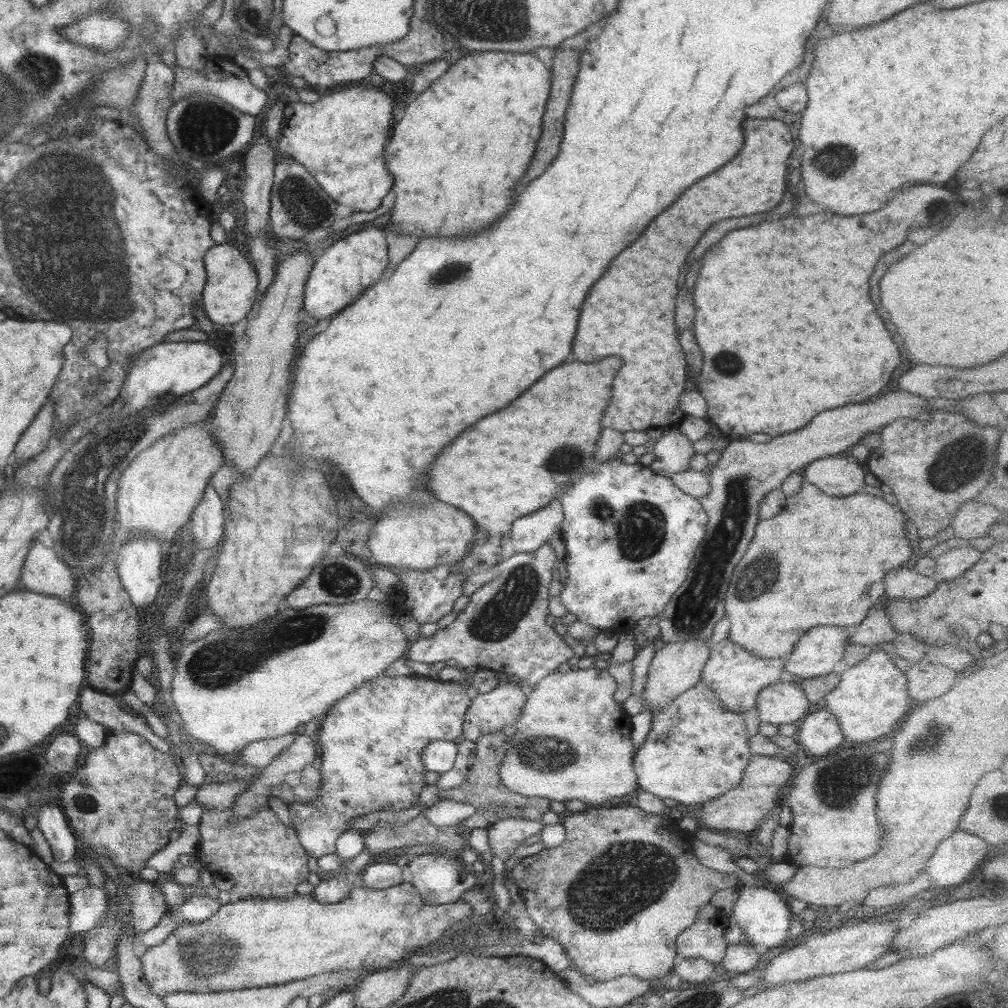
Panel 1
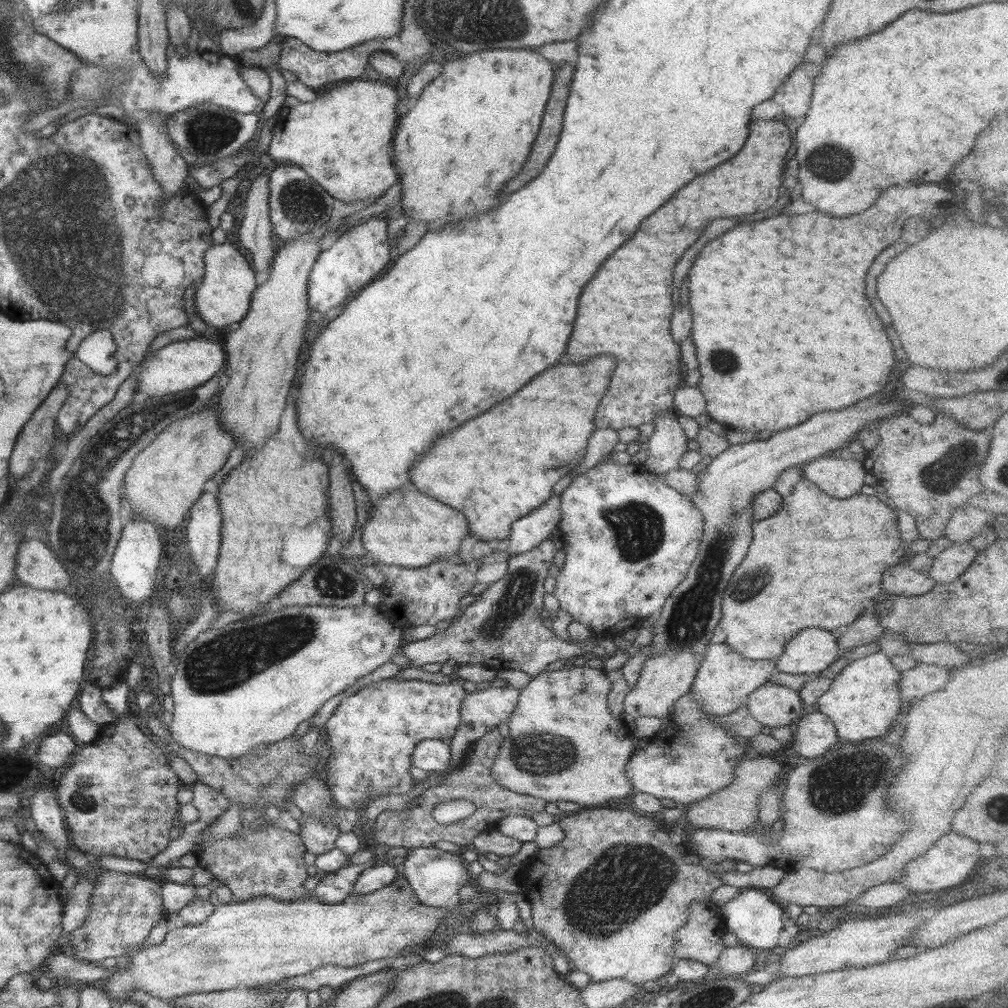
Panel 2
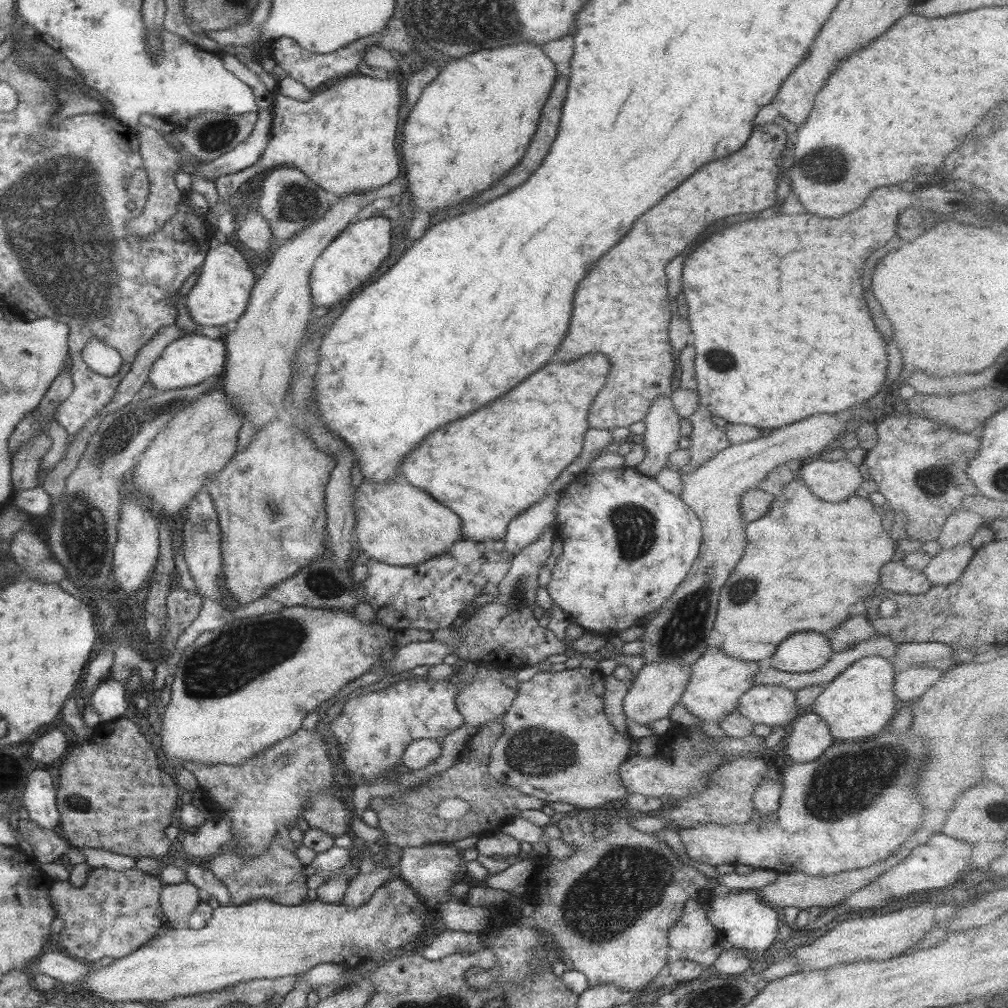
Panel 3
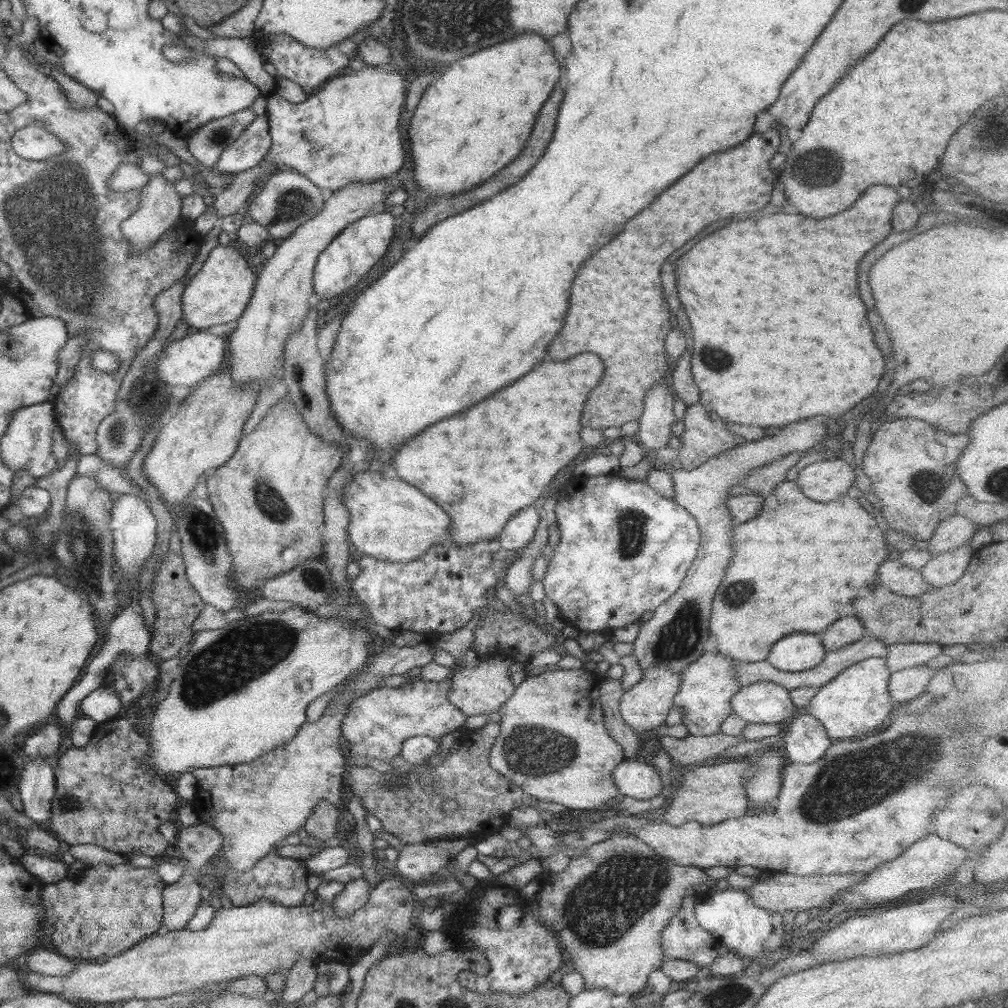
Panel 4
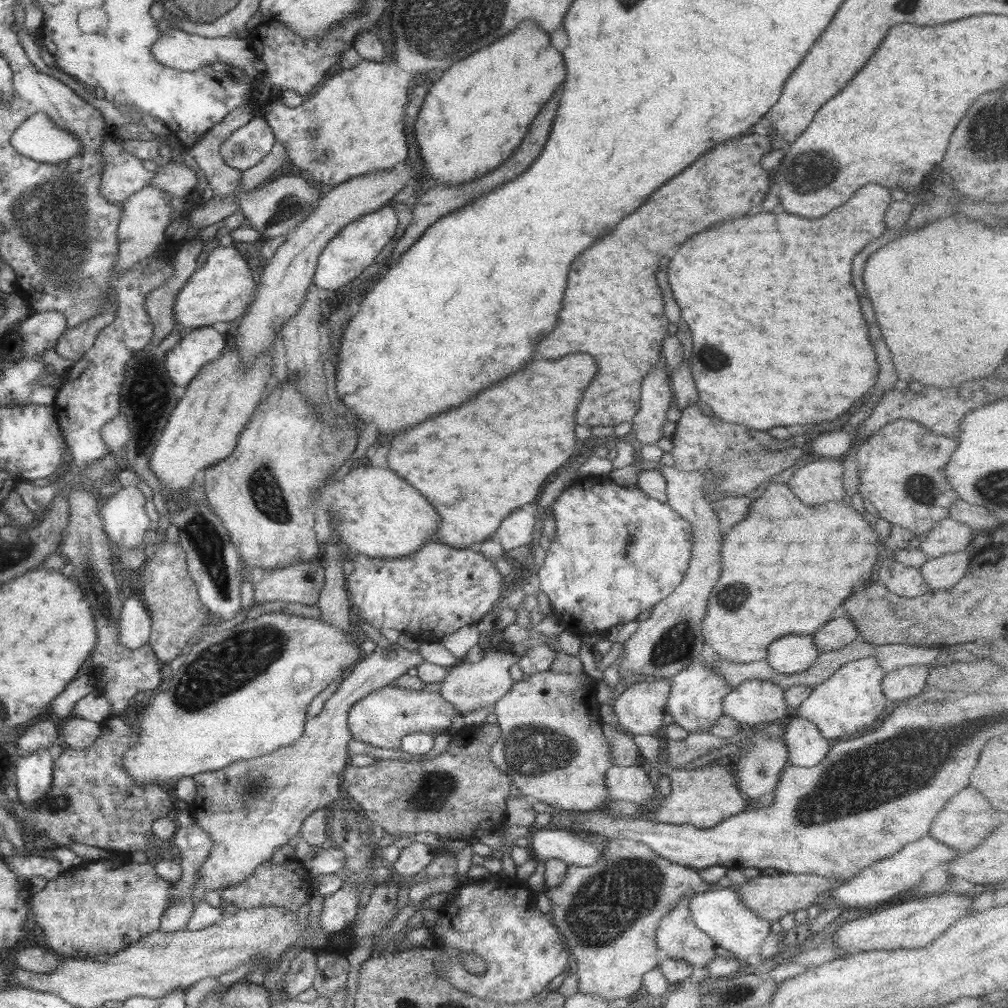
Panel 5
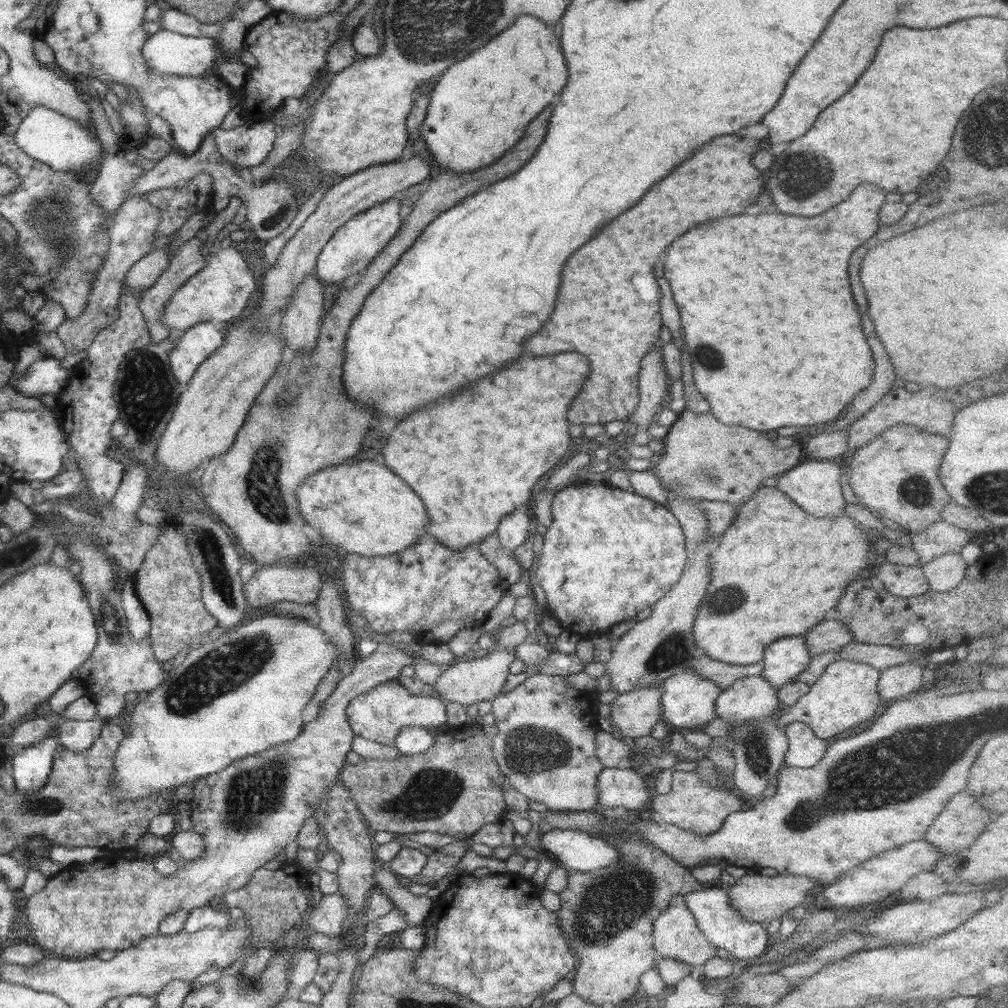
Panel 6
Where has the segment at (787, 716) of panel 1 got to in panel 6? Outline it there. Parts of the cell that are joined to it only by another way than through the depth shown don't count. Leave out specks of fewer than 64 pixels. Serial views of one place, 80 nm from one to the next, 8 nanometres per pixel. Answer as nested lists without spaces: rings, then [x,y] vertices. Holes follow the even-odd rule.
[[[761,676],[740,678],[728,688],[722,689],[720,696],[715,700],[716,714],[731,723],[754,720],[763,716],[777,716],[783,709],[781,702],[777,699],[777,689]]]

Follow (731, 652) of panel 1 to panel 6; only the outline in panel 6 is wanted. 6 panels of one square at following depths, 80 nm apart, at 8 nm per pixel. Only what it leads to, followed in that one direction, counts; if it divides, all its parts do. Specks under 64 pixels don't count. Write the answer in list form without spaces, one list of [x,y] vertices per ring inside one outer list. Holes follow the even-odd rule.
[[[692,669],[673,674],[662,682],[662,719],[678,728],[702,731],[705,726],[717,717],[715,700],[720,696],[722,689],[706,677],[695,673]]]

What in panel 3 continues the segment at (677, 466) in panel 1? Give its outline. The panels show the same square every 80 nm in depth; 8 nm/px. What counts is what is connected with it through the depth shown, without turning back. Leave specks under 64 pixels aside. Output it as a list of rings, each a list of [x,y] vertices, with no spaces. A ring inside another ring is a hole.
[[[660,395],[653,400],[646,418],[645,434],[639,439],[646,446],[645,457],[636,468],[649,477],[654,477],[666,466],[671,466],[668,457],[678,450],[681,438],[679,420],[668,395]]]

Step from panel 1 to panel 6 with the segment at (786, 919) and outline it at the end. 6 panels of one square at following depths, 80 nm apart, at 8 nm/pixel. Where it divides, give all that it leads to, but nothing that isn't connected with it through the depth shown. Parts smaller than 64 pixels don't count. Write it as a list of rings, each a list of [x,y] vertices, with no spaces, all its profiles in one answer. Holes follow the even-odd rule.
[[[702,888],[684,894],[685,903],[692,916],[696,919],[698,928],[705,934],[710,944],[717,949],[724,948],[740,960],[749,960],[756,956],[763,956],[766,952],[768,933],[766,925],[752,920],[747,921],[731,905],[728,893],[721,888]]]

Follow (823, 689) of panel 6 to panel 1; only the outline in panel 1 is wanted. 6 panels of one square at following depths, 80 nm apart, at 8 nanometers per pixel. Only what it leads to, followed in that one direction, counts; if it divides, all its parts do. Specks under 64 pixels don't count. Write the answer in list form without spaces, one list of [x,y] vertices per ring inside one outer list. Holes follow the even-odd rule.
[[[879,648],[872,652],[858,664],[850,667],[850,669],[842,672],[838,686],[825,696],[825,708],[828,709],[838,719],[840,728],[844,733],[847,742],[866,742],[866,740],[874,740],[878,736],[886,736],[892,734],[900,722],[907,715],[908,708],[913,705],[912,699],[907,691],[907,678],[900,663],[895,663],[888,653]]]

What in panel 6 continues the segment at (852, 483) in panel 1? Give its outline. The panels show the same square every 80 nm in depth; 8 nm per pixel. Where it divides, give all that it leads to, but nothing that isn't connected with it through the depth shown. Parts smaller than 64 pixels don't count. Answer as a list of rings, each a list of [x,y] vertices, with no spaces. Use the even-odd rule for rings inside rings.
[[[805,458],[800,464],[779,476],[776,488],[814,516],[836,516],[844,510],[847,503],[840,490],[840,469],[841,464],[838,461]]]

